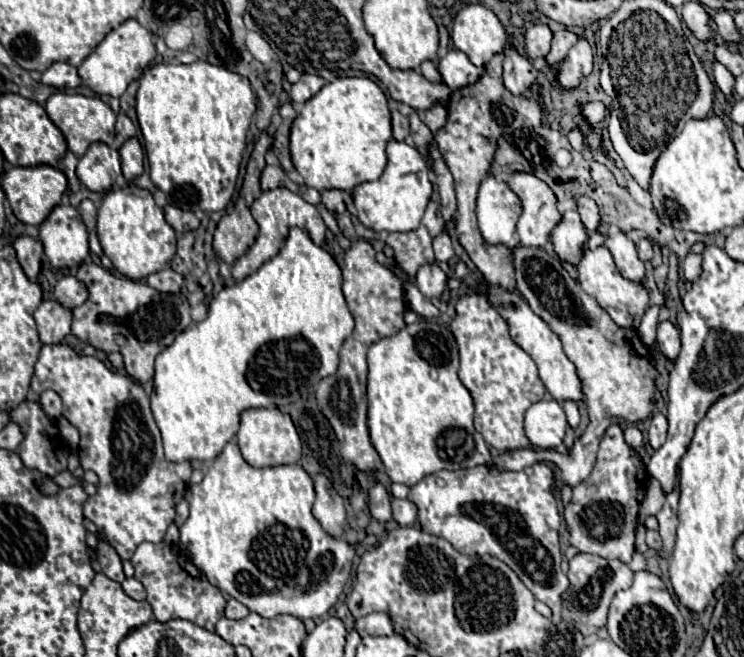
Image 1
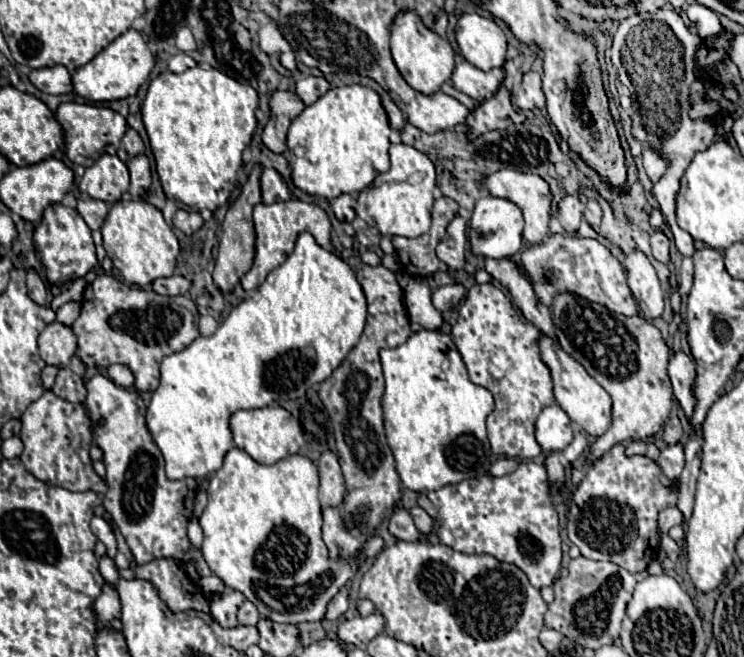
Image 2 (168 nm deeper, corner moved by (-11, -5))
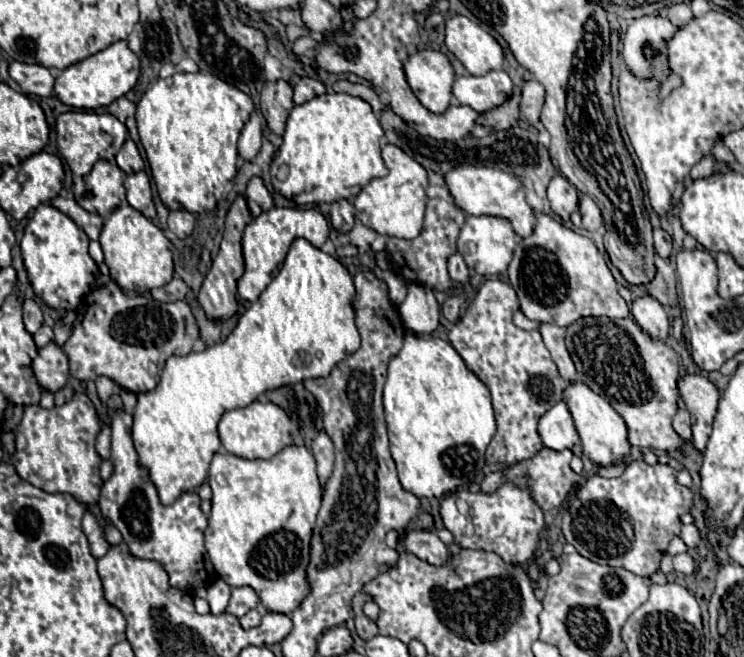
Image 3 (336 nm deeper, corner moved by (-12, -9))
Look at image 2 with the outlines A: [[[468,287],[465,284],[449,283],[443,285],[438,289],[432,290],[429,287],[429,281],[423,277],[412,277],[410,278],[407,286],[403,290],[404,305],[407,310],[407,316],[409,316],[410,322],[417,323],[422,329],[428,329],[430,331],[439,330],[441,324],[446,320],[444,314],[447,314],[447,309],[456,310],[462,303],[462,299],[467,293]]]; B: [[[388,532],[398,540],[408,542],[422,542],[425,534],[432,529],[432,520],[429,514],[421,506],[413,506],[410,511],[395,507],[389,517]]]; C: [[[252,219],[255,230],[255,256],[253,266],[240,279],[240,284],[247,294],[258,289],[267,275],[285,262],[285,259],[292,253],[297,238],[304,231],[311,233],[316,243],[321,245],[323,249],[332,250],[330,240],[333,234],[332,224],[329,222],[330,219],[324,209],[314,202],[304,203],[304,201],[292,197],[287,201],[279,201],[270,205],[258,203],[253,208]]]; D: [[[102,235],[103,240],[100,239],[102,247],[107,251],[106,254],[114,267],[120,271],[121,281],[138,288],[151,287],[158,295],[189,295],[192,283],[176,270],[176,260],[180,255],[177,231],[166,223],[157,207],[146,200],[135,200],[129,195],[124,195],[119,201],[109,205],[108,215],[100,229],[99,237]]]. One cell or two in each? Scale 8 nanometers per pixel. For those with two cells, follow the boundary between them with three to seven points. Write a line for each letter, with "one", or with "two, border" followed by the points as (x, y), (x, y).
A: two, border (433, 290), (431, 294), (432, 303), (444, 313)
B: two, border (409, 511), (414, 525), (424, 534)
C: one
D: two, border (176, 273), (157, 278), (151, 286)

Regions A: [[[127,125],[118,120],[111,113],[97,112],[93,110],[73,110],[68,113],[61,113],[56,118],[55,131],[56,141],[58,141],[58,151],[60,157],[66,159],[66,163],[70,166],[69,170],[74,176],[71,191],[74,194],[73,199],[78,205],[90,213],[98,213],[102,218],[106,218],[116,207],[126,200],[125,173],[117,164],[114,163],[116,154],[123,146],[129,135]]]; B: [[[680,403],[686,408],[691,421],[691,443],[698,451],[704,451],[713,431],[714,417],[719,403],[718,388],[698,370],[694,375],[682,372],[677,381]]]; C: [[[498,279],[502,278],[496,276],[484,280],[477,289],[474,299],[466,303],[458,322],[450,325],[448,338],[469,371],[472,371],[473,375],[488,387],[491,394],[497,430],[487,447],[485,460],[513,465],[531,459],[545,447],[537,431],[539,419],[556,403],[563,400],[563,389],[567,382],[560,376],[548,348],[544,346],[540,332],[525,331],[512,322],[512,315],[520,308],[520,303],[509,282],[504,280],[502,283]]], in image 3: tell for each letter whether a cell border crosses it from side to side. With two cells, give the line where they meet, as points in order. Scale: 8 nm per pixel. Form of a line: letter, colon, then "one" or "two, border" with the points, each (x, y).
A: two, border (113, 162), (101, 158), (86, 174), (74, 177)
B: one
C: one

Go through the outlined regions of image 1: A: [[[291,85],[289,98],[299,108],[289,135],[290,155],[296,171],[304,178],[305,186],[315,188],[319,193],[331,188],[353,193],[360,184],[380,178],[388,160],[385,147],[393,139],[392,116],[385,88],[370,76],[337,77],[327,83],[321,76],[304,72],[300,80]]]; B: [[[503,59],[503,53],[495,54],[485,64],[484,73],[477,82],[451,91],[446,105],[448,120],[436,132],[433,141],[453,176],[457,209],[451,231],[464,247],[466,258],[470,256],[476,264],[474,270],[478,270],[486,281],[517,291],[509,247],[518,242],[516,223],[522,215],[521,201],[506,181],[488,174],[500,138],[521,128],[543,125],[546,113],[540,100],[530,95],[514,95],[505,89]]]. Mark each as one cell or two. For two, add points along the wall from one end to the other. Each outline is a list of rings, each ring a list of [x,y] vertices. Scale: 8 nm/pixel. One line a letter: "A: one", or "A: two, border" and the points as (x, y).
A: two, border (327, 83), (312, 95), (298, 106)
B: two, border (489, 175), (479, 185), (476, 195), (477, 226), (489, 244), (503, 243), (508, 247)

